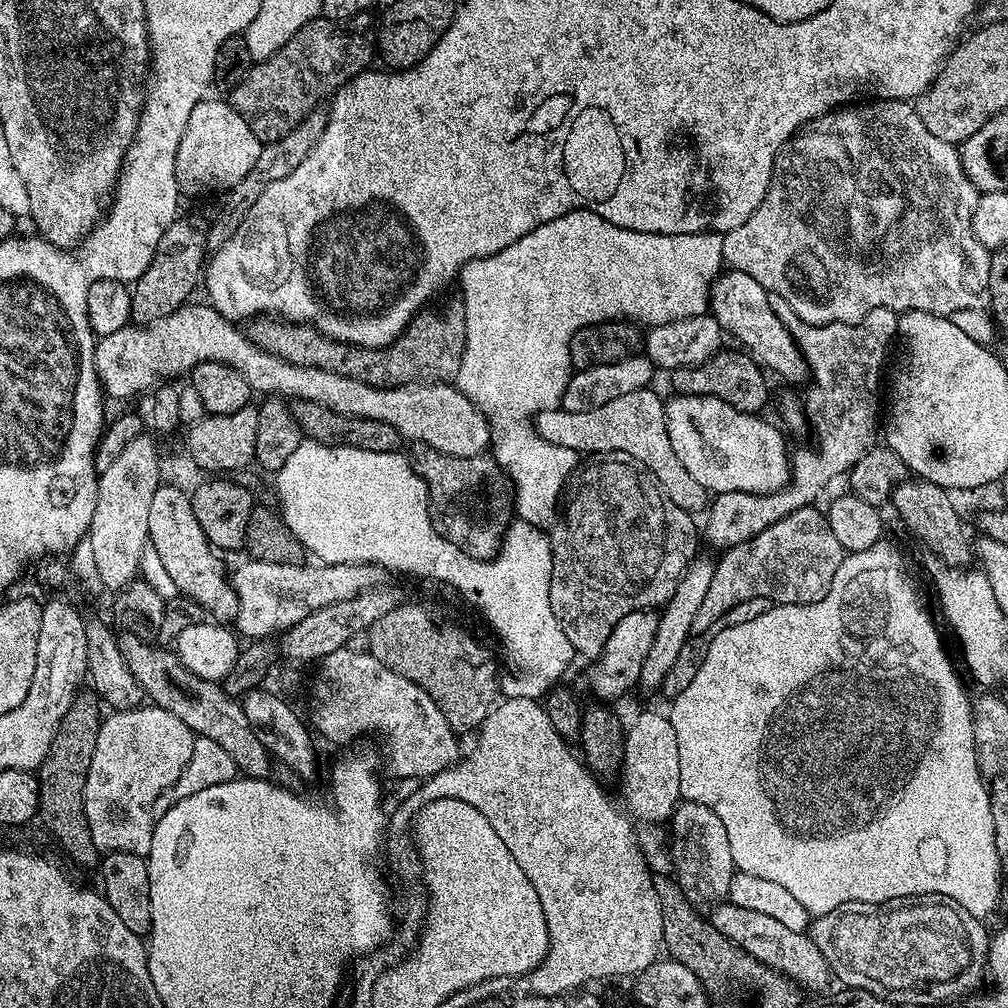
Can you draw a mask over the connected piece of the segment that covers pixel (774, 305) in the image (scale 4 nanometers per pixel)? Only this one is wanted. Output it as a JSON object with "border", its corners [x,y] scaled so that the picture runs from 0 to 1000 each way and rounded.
{"border":[[[762,292],[764,296],[764,308],[776,315],[776,319],[784,327],[784,331],[790,337],[798,358],[802,361],[804,370],[804,382],[806,386],[802,394],[796,397],[796,405],[800,410],[801,420],[806,420],[810,428],[810,437],[813,439],[813,448],[810,444],[794,444],[785,449],[786,472],[782,475],[781,484],[765,488],[764,490],[748,490],[747,488],[716,488],[705,497],[701,505],[702,517],[696,520],[696,532],[703,536],[713,546],[721,546],[748,534],[748,530],[756,530],[760,522],[768,522],[772,514],[780,514],[780,510],[788,510],[788,506],[807,503],[810,495],[817,488],[817,483],[824,478],[828,472],[835,473],[847,463],[848,459],[860,447],[871,440],[869,435],[869,416],[874,416],[875,401],[873,405],[873,368],[877,365],[877,352],[881,344],[886,344],[890,336],[889,323],[891,311],[882,306],[863,308],[859,315],[855,315],[850,321],[802,321],[788,308],[784,308],[784,300],[776,296],[776,292]]]}

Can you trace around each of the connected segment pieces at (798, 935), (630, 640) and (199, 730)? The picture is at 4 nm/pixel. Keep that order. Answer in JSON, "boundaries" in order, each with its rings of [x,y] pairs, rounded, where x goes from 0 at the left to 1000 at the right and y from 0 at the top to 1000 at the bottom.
{"boundaries":[[[[714,895],[705,902],[704,912],[713,925],[724,935],[728,935],[740,946],[744,946],[752,954],[769,964],[775,964],[795,981],[817,980],[823,973],[823,961],[819,950],[815,950],[815,942],[808,938],[802,925],[783,923],[777,915],[772,915],[753,903],[740,903],[740,899],[732,899],[725,895]]],[[[638,603],[629,605],[617,613],[609,621],[605,633],[601,633],[601,641],[597,649],[586,656],[583,663],[583,683],[588,687],[590,693],[595,696],[608,696],[614,690],[619,690],[628,682],[635,678],[637,660],[641,657],[641,649],[649,638],[649,629],[653,629],[655,607]]],[[[120,626],[115,632],[117,645],[129,668],[138,677],[144,691],[154,701],[169,704],[173,712],[181,712],[181,716],[185,716],[185,720],[188,720],[194,730],[203,730],[216,736],[216,740],[220,740],[220,744],[232,752],[235,763],[243,771],[265,771],[272,754],[264,740],[256,736],[256,728],[252,728],[248,712],[244,712],[241,697],[235,691],[224,688],[221,678],[213,674],[196,673],[192,665],[185,665],[170,642],[155,637],[143,639],[143,635],[142,630],[134,627]]]]}

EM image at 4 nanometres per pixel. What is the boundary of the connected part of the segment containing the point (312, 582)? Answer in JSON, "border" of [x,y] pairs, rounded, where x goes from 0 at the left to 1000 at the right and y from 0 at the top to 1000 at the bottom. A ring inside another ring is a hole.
{"border":[[[249,554],[243,557],[228,571],[230,584],[236,593],[232,623],[239,632],[246,631],[242,633],[250,635],[273,632],[300,617],[300,613],[312,609],[312,605],[331,597],[343,597],[343,593],[351,593],[378,578],[378,564],[371,560],[277,560]]]}

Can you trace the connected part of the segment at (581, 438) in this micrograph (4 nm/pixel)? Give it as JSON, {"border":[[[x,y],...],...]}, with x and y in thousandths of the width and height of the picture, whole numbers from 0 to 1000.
{"border":[[[646,384],[637,387],[629,387],[629,391],[620,391],[618,395],[609,395],[609,399],[601,399],[601,403],[593,403],[593,407],[576,407],[576,409],[563,409],[561,405],[543,405],[541,409],[536,409],[530,415],[530,424],[533,433],[537,433],[542,438],[553,440],[559,444],[569,446],[572,450],[586,450],[589,448],[616,448],[625,450],[645,466],[647,473],[653,478],[655,487],[669,502],[681,506],[684,510],[697,509],[704,496],[702,485],[697,484],[692,477],[673,458],[669,450],[669,442],[665,442],[665,435],[661,427],[661,411],[659,410],[660,398],[655,397],[651,389],[647,389]]]}

